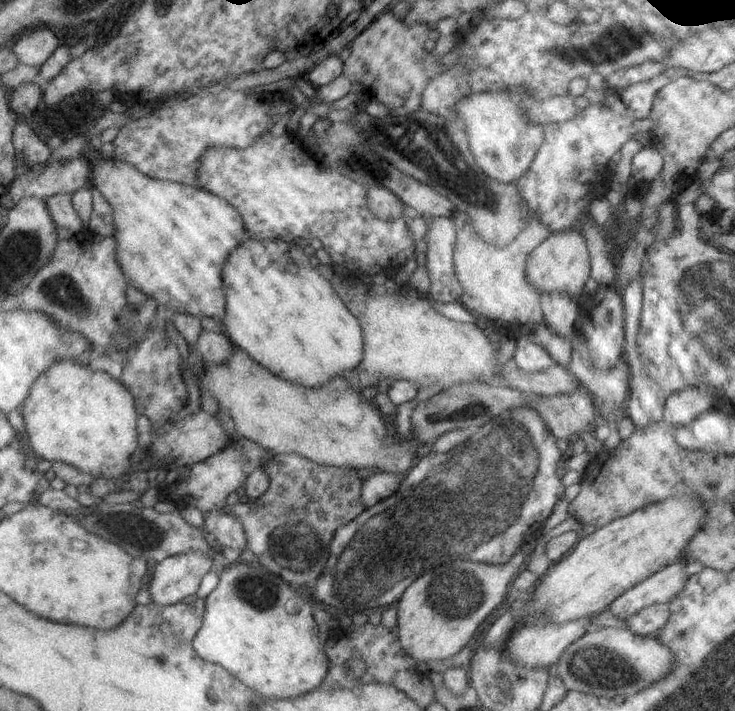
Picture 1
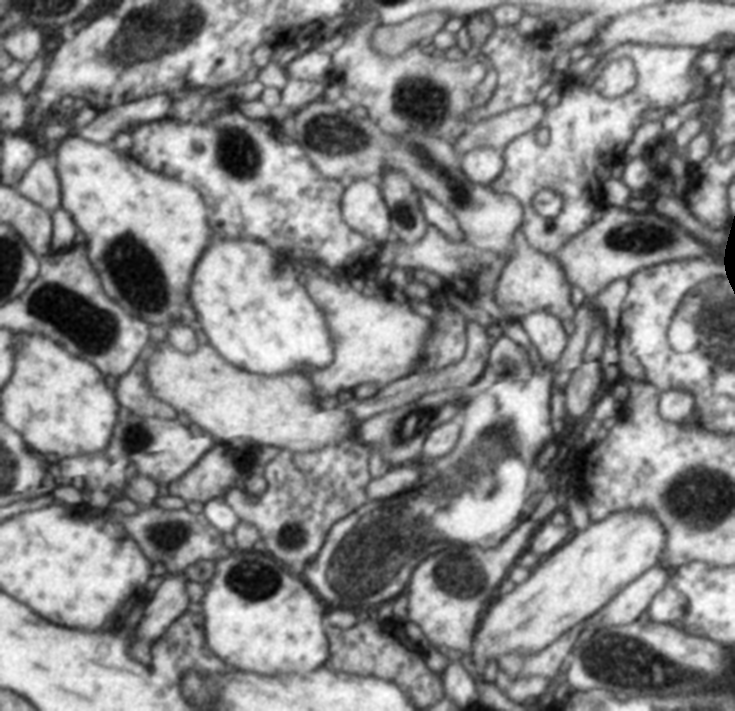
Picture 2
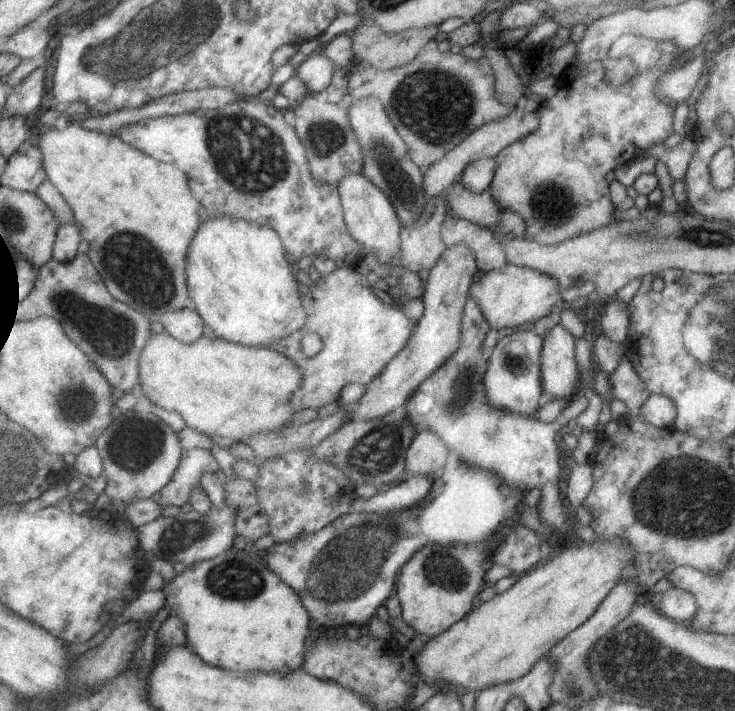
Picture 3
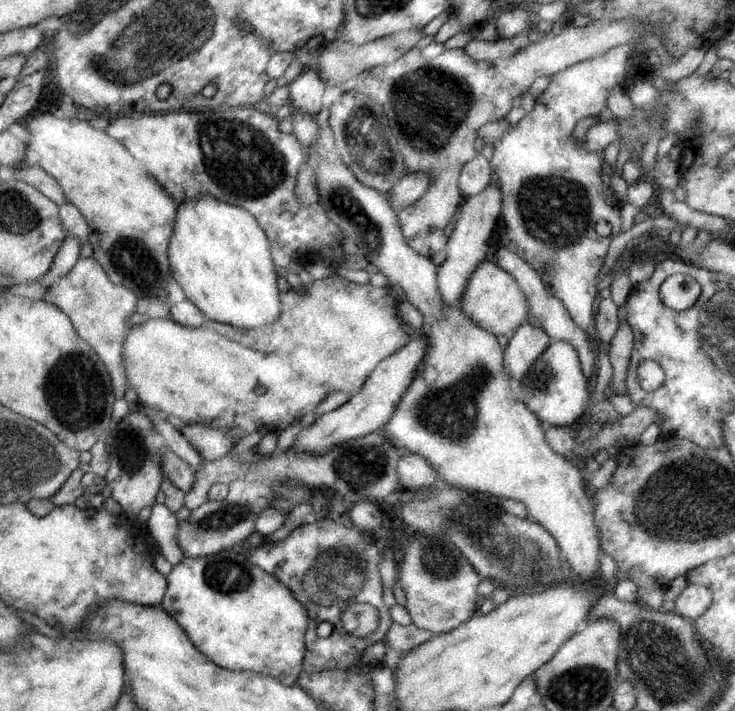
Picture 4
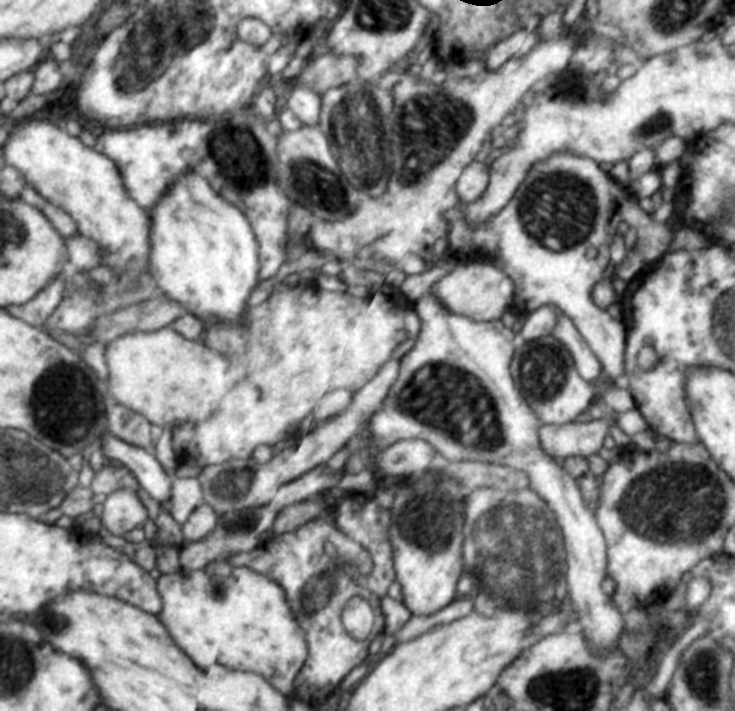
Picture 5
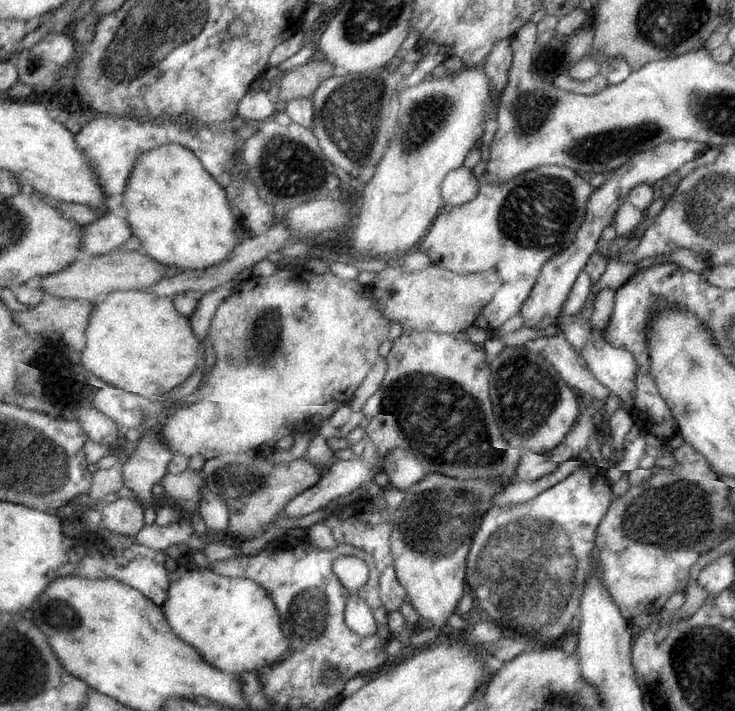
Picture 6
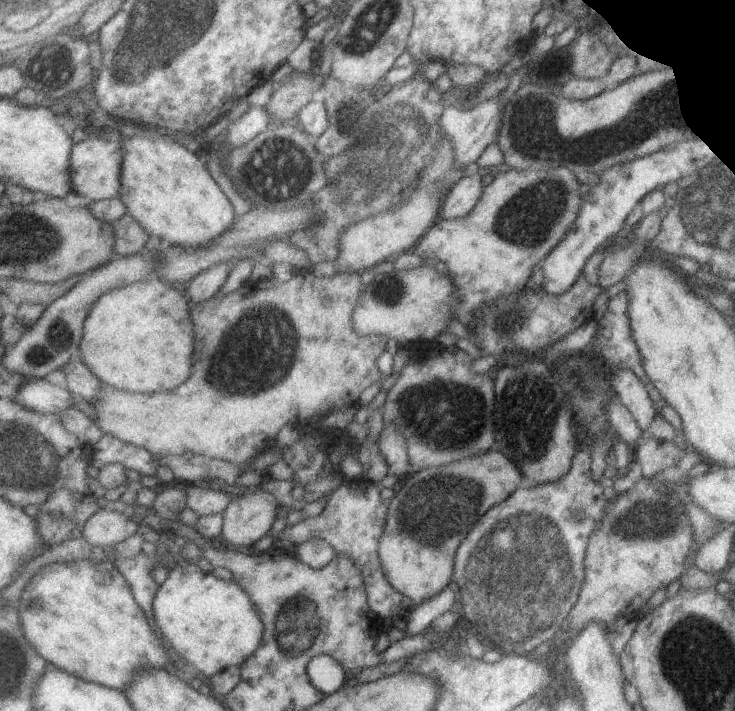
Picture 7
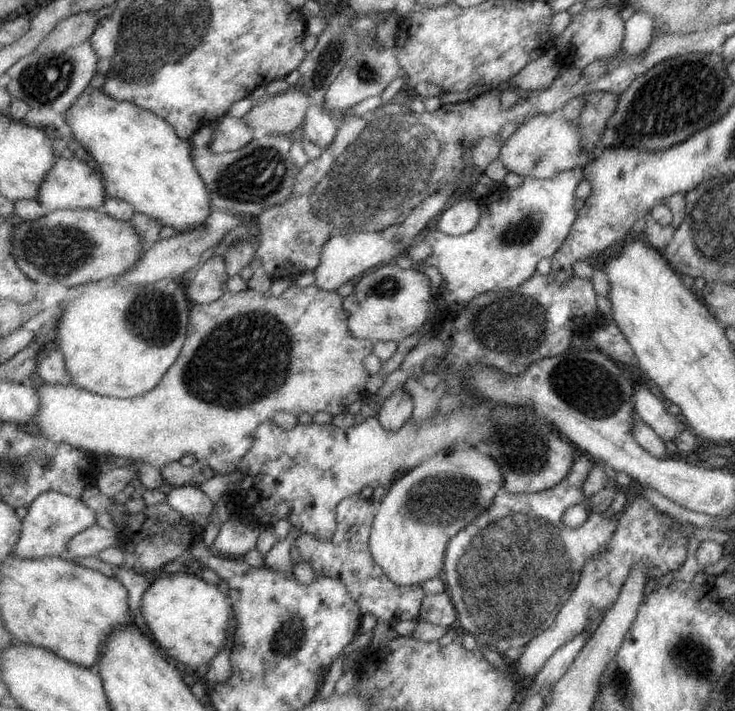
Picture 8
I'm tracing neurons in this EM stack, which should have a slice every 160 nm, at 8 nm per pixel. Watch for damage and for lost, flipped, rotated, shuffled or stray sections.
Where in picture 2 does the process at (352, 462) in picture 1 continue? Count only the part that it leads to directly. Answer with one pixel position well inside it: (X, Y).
(275, 415)

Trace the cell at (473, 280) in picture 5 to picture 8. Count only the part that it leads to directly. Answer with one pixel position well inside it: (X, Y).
(389, 304)

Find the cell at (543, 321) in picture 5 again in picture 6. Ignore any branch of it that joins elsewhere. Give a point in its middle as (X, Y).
(555, 281)

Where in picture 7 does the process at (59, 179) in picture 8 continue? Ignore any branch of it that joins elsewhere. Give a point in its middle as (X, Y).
(95, 162)

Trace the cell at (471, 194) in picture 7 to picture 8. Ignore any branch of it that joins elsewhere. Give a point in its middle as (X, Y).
(462, 217)

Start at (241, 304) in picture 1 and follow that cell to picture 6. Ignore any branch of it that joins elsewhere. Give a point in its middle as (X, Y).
(182, 217)

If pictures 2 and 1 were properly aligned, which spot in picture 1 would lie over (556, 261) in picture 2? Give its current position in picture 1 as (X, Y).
(565, 256)

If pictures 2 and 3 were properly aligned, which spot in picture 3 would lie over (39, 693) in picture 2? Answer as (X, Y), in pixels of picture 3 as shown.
(30, 695)

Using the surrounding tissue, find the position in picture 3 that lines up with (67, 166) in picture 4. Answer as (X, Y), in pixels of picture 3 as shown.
(64, 169)

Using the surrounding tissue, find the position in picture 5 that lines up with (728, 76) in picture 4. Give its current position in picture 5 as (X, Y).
(726, 58)

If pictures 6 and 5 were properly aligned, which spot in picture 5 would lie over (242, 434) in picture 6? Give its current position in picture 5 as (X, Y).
(224, 447)

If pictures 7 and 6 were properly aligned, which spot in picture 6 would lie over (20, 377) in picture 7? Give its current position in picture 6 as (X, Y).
(27, 378)

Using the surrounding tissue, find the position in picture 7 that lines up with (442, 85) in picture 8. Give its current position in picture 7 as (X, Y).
(443, 72)

